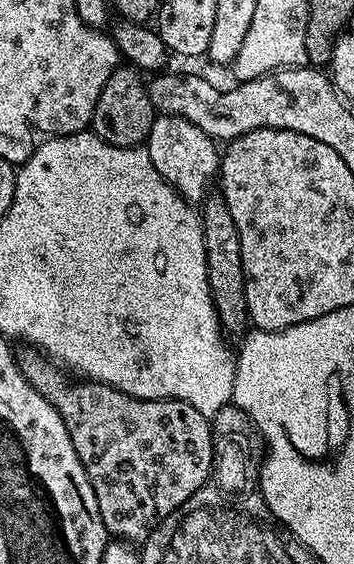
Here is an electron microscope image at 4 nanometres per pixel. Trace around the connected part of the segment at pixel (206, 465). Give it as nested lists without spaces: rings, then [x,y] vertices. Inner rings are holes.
[[[28,349],[25,352],[25,355],[21,354],[18,359],[20,371],[26,377],[26,381],[30,381],[30,385],[34,385],[34,389],[38,389],[38,393],[42,393],[42,397],[50,400],[54,405],[54,409],[58,409],[58,413],[66,425],[66,433],[70,433],[70,441],[74,441],[74,453],[78,453],[78,461],[82,461],[82,465],[90,477],[90,485],[94,489],[94,497],[98,497],[98,513],[102,517],[104,527],[108,530],[109,536],[115,537],[120,541],[127,541],[133,545],[143,544],[144,540],[148,538],[148,534],[163,519],[170,517],[170,513],[177,511],[208,480],[208,474],[211,473],[214,462],[212,454],[212,424],[209,416],[198,413],[198,409],[194,409],[194,405],[186,405],[181,399],[139,399],[133,395],[122,393],[105,383],[76,381],[73,387],[67,387],[64,384],[65,372],[57,364],[53,363],[51,359],[35,349]]]

